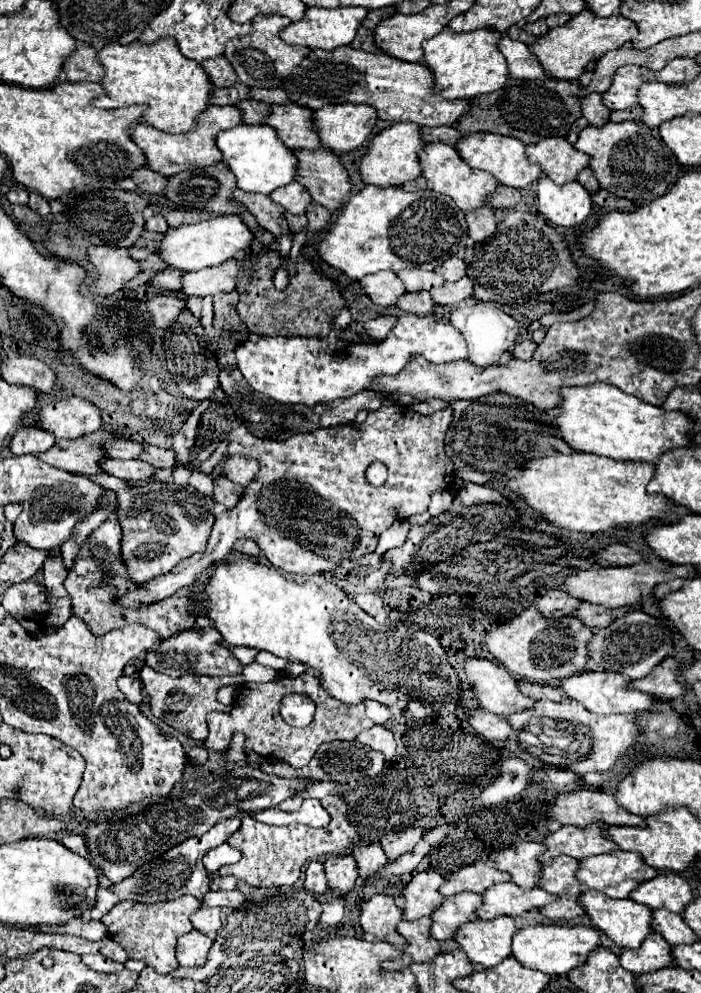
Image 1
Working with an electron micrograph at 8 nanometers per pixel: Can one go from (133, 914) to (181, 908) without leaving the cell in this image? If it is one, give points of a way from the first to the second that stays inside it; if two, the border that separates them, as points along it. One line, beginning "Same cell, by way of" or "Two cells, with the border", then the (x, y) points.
Same cell, by way of (150, 912)

